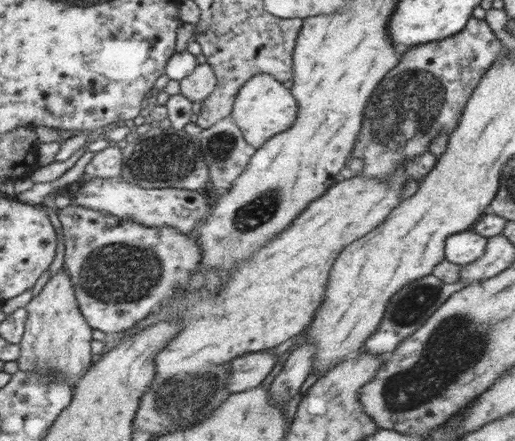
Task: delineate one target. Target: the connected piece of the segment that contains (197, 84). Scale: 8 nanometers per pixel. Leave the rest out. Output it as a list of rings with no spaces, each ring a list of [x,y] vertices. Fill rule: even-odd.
[[[206,63],[196,65],[193,71],[179,80],[179,93],[190,103],[202,103],[213,91],[215,76]]]

